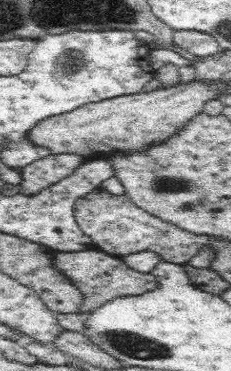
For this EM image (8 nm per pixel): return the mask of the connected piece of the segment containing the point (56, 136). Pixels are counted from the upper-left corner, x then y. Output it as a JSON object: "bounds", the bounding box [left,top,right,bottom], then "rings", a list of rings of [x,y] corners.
{"bounds":[25,82,215,156],"rings":[[[190,82],[184,86],[154,90],[154,92],[134,93],[85,104],[74,111],[55,115],[25,132],[25,144],[45,148],[54,153],[78,153],[92,156],[96,153],[112,151],[137,151],[148,143],[163,140],[194,114],[202,112],[204,104],[215,96],[215,86]]]}

